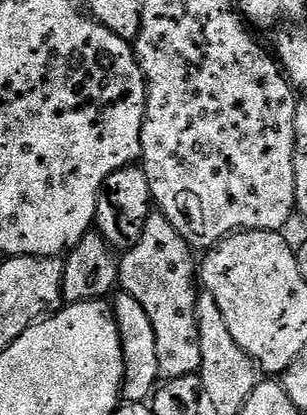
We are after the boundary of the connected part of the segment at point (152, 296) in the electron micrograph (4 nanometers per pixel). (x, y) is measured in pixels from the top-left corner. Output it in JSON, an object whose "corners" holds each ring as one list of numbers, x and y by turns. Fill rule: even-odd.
{"corners":[[150,210,147,225,143,229,143,237,120,256,117,269,117,281,120,290,126,295,135,297,151,320,151,329,155,329,155,353,159,356,158,380,187,377,200,372,203,353,199,349,199,313,197,312,197,297,199,294,199,263,195,258,194,248,167,221,167,217,160,211]]}

